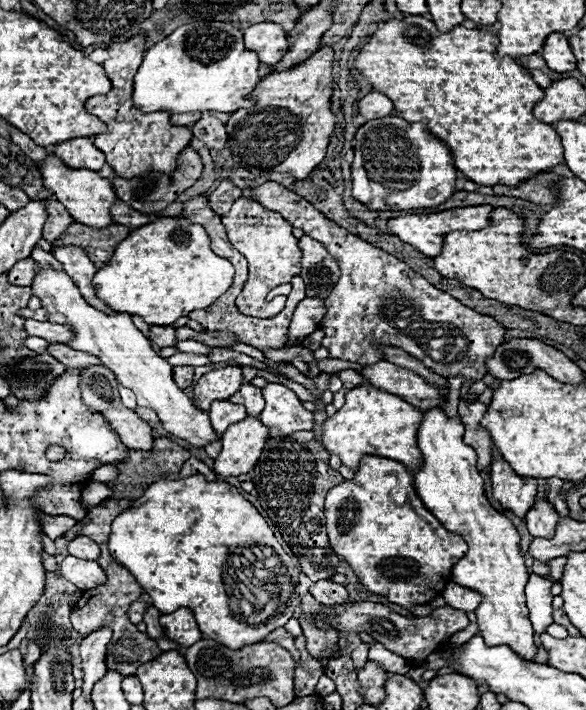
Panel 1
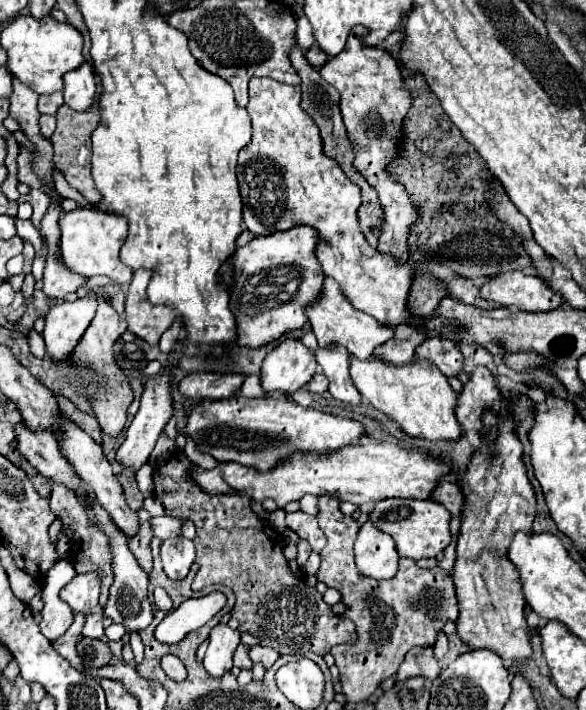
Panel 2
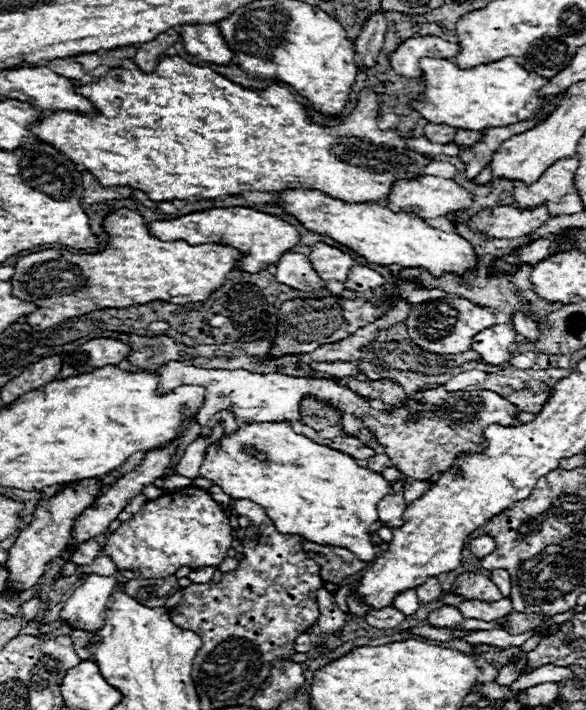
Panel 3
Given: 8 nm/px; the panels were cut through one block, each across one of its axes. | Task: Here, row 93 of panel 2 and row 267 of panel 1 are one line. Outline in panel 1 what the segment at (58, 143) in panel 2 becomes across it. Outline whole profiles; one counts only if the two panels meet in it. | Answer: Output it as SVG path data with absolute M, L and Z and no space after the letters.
M74 222L70 224L70 230L66 230L66 234L58 242L54 242L54 246L68 246L68 244L82 246L90 254L94 266L102 268L110 260L116 244L122 242L128 234L130 230L122 224L94 230L90 226L82 226L80 222Z

